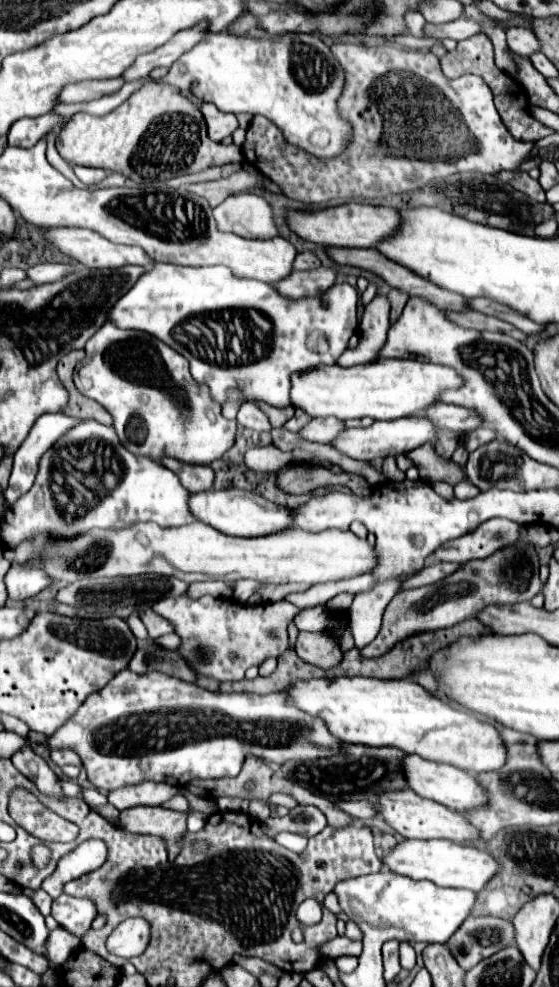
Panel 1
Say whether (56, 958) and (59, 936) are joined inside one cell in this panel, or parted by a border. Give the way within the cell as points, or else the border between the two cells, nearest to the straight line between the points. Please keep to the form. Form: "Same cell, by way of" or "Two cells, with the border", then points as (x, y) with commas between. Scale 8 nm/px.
Same cell, by way of (60, 948)

